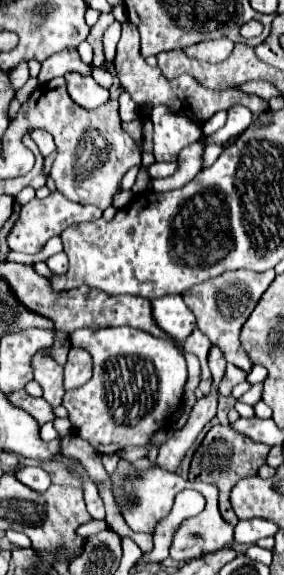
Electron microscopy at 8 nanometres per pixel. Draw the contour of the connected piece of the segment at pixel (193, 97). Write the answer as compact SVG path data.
M128 21L122 23L122 39L118 43L118 51L116 51L116 59L114 59L114 69L118 73L118 79L120 79L122 87L130 93L130 97L134 99L136 105L152 103L152 107L166 105L172 113L178 113L178 115L194 113L198 117L198 119L194 119L198 125L204 125L214 113L218 113L222 109L230 109L234 105L244 105L252 113L268 111L268 101L266 99L262 99L258 95L244 93L240 89L212 91L212 89L206 89L200 83L196 83L190 75L180 75L180 77L168 81L158 67L146 65L146 61L140 55L140 33L138 33L138 27L134 23L128 23Z

